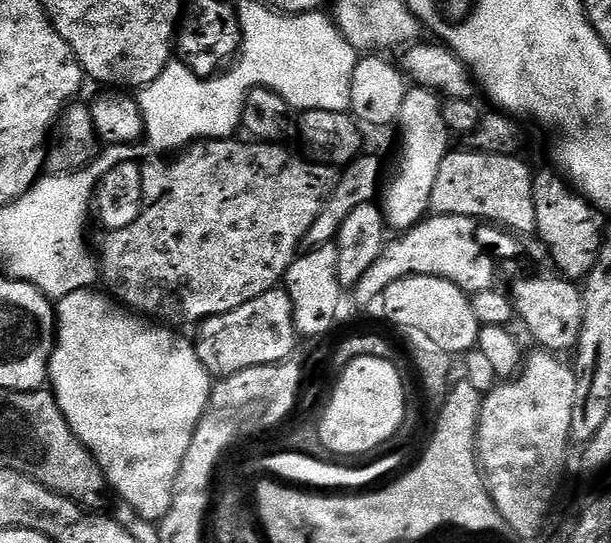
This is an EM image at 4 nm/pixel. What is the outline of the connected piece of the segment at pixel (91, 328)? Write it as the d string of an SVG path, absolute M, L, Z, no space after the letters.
M92 288L77 290L74 293L67 294L65 298L58 300L56 304L56 342L54 353L51 355L48 380L54 397L58 401L58 407L62 411L62 415L69 421L70 428L73 429L75 436L90 449L114 492L116 489L119 493L118 496L133 505L143 518L154 523L159 523L166 517L171 507L175 481L181 463L185 459L185 453L187 453L187 449L191 445L196 427L208 412L213 377L205 369L204 363L201 362L198 353L196 353L194 344L189 339L186 340L181 337L179 334L173 332L176 330L168 326L151 322L127 310L108 294L104 292L101 292L101 294L98 291Z

